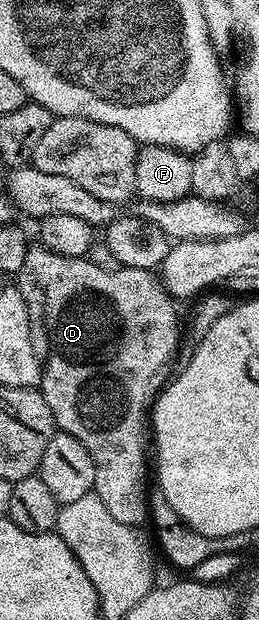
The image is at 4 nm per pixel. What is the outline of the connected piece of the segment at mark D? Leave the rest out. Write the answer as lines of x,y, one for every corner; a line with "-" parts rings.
40,243
31,244
28,255
24,255
24,267
20,267
20,271
16,275
16,284
20,295
24,295
24,303
28,303
28,315
31,322
42,324
42,333
40,329
40,337
46,340
46,353
44,349
44,360
42,361
42,383
41,391
44,395
44,403
48,403
48,407
52,411
54,416
55,426
61,432
72,435
72,439
80,439
80,444
84,447
84,451
88,451
88,455
92,455
92,463
96,467
96,475
94,476
93,492
97,493
98,498
104,503
104,507
108,507
108,511
116,519
120,519
120,523
125,525
133,525
135,527
142,527
142,524
147,524
148,521
148,488
146,489
146,441
148,445
148,418
152,413
152,406
159,393
162,392
164,386
167,384
168,376
166,372
169,371
170,365
172,369
172,362
175,360
178,351
178,342
180,340
180,321
178,325
178,309
176,306
175,298
171,297
165,285
162,283
161,276
157,272
148,269
127,269
125,267
118,268
116,270
105,270
102,267
98,267
96,263
90,261
86,257
65,257
64,255
56,255
56,251
46,249

